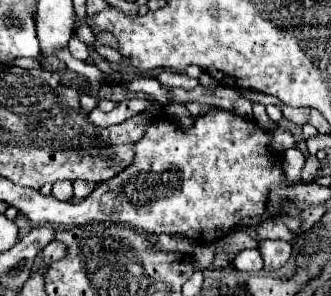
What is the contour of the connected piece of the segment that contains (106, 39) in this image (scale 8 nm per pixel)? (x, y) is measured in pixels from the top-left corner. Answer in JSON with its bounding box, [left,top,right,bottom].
[95,30,119,48]

